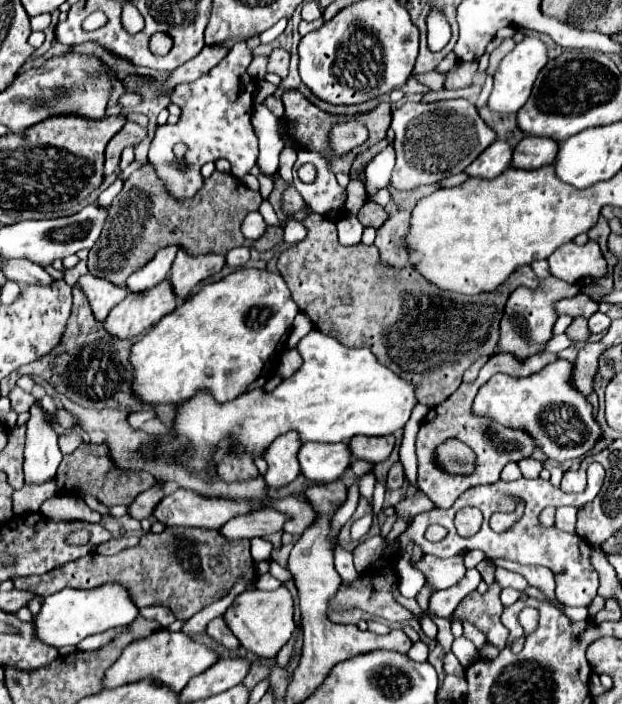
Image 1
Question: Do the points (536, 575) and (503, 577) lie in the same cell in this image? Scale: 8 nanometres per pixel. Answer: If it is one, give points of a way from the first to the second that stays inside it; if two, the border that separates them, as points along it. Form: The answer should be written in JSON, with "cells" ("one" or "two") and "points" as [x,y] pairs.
{"cells":"two","points":[[509,571],[522,575],[523,577],[525,577],[525,579],[527,579],[528,584],[531,584],[532,586]]}

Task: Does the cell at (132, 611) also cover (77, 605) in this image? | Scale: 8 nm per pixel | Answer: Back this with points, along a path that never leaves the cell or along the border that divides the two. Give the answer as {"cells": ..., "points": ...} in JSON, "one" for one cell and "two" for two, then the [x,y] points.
{"cells":"one","points":[[104,610]]}

